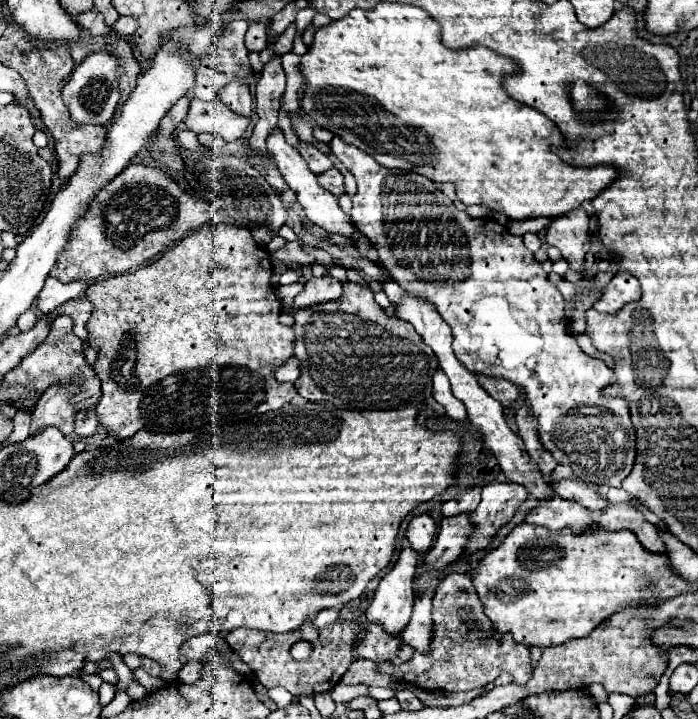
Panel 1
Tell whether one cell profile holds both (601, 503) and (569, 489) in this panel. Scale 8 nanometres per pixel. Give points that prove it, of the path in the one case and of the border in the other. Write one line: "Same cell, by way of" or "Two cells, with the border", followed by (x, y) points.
Same cell, by way of (588, 499)

